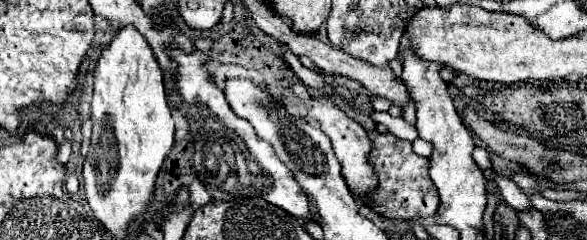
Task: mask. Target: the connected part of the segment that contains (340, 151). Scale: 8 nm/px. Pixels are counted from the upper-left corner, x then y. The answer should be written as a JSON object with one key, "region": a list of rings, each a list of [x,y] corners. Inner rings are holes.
{"region":[[[311,97],[311,107],[309,107],[307,115],[311,119],[315,119],[319,123],[321,131],[331,139],[335,157],[339,159],[339,163],[343,167],[343,177],[345,177],[347,185],[351,187],[351,193],[357,199],[363,199],[377,185],[377,177],[373,173],[373,167],[367,163],[367,155],[371,151],[371,143],[369,143],[369,137],[365,133],[365,129],[357,121],[347,117],[337,105],[333,105],[331,101],[325,101],[325,99],[317,99],[317,97]]]}

